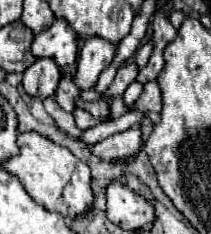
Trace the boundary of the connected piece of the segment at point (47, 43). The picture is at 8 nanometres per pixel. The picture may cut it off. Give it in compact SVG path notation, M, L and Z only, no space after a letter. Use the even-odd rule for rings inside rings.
M57 19L49 29L35 35L31 53L35 57L49 57L59 67L73 67L77 59L77 35L65 19Z

